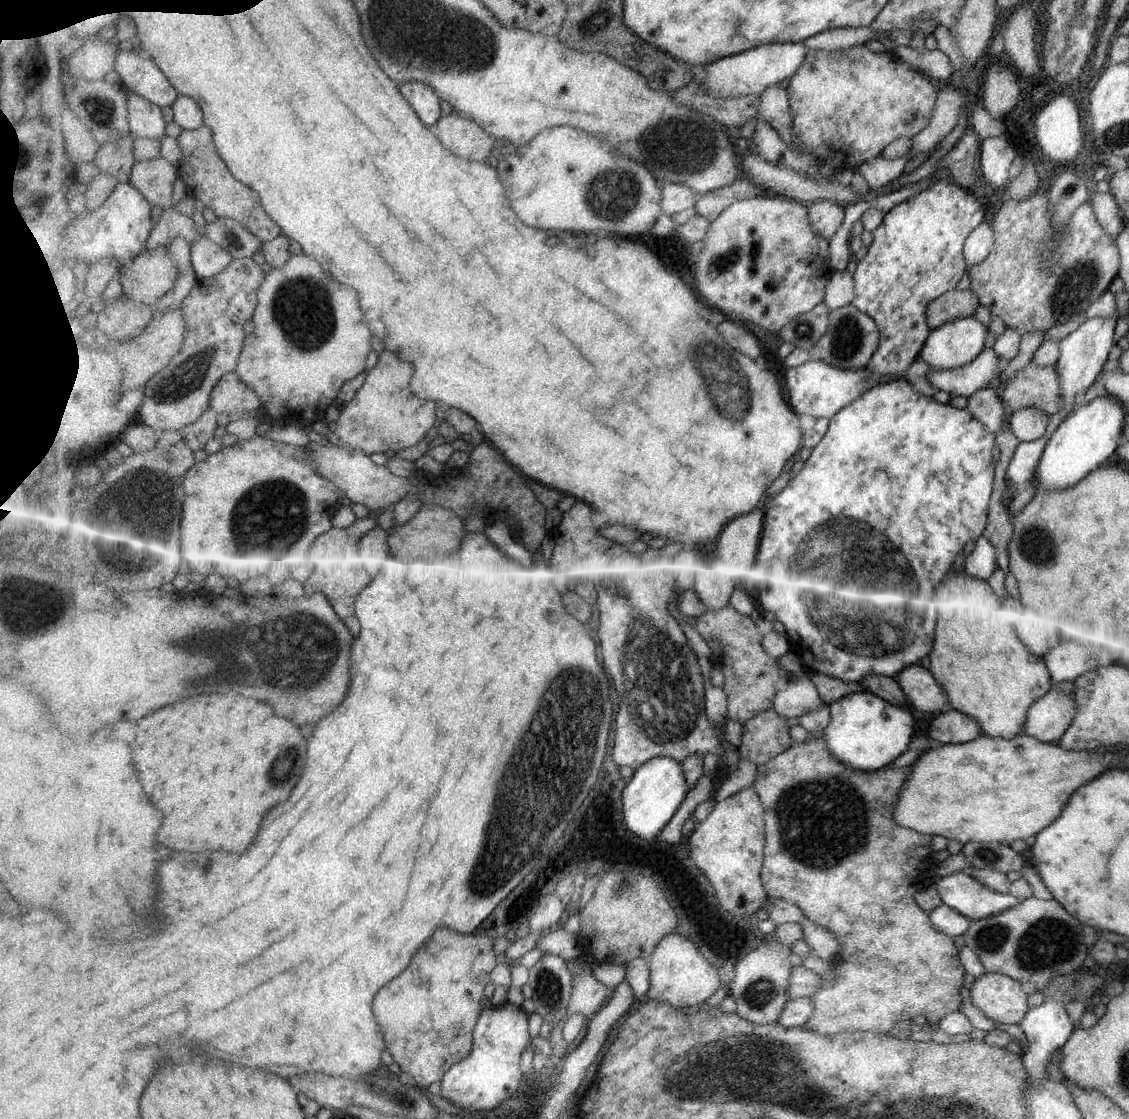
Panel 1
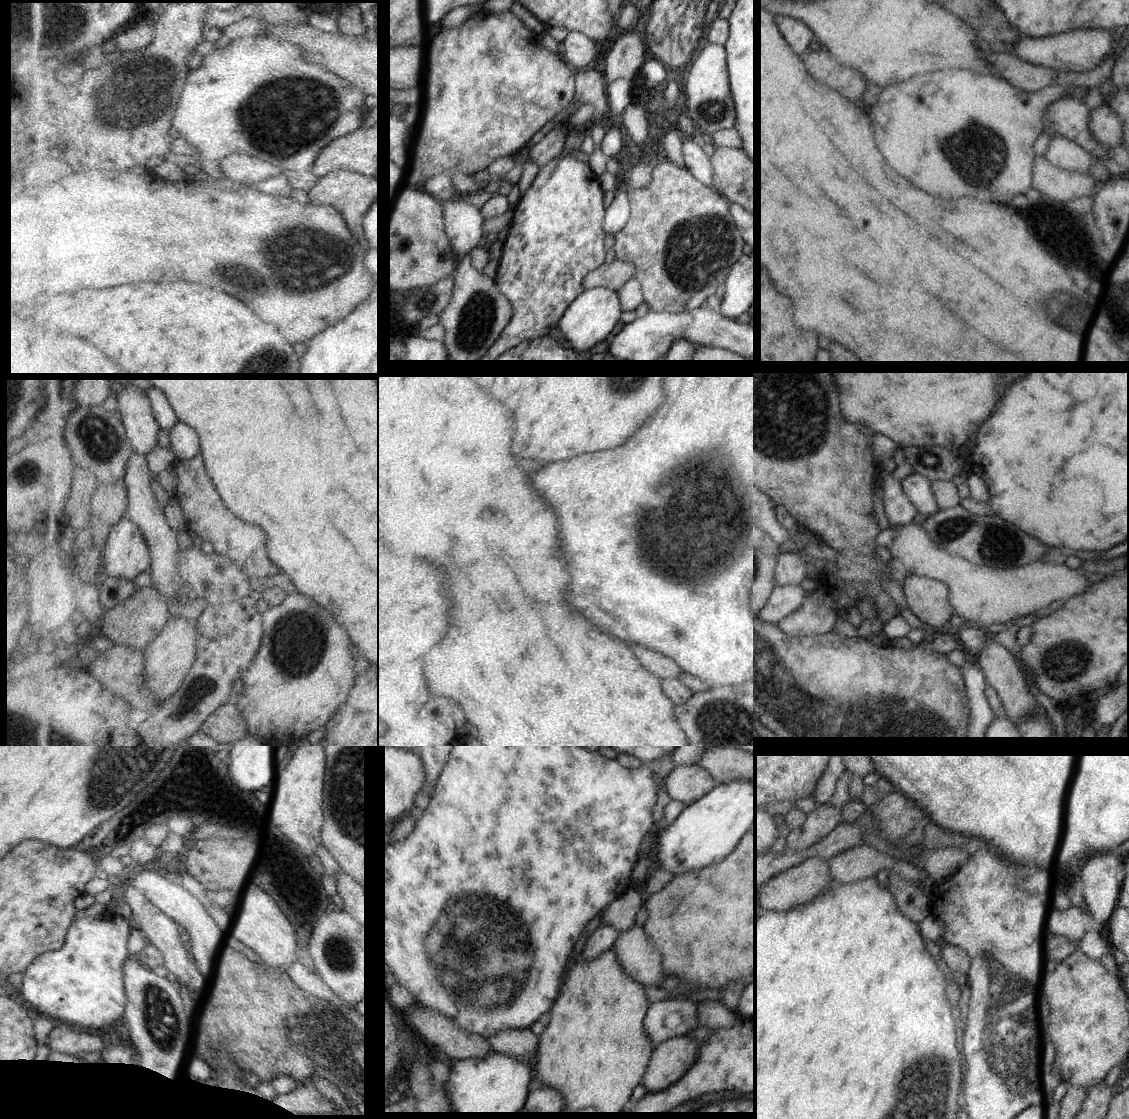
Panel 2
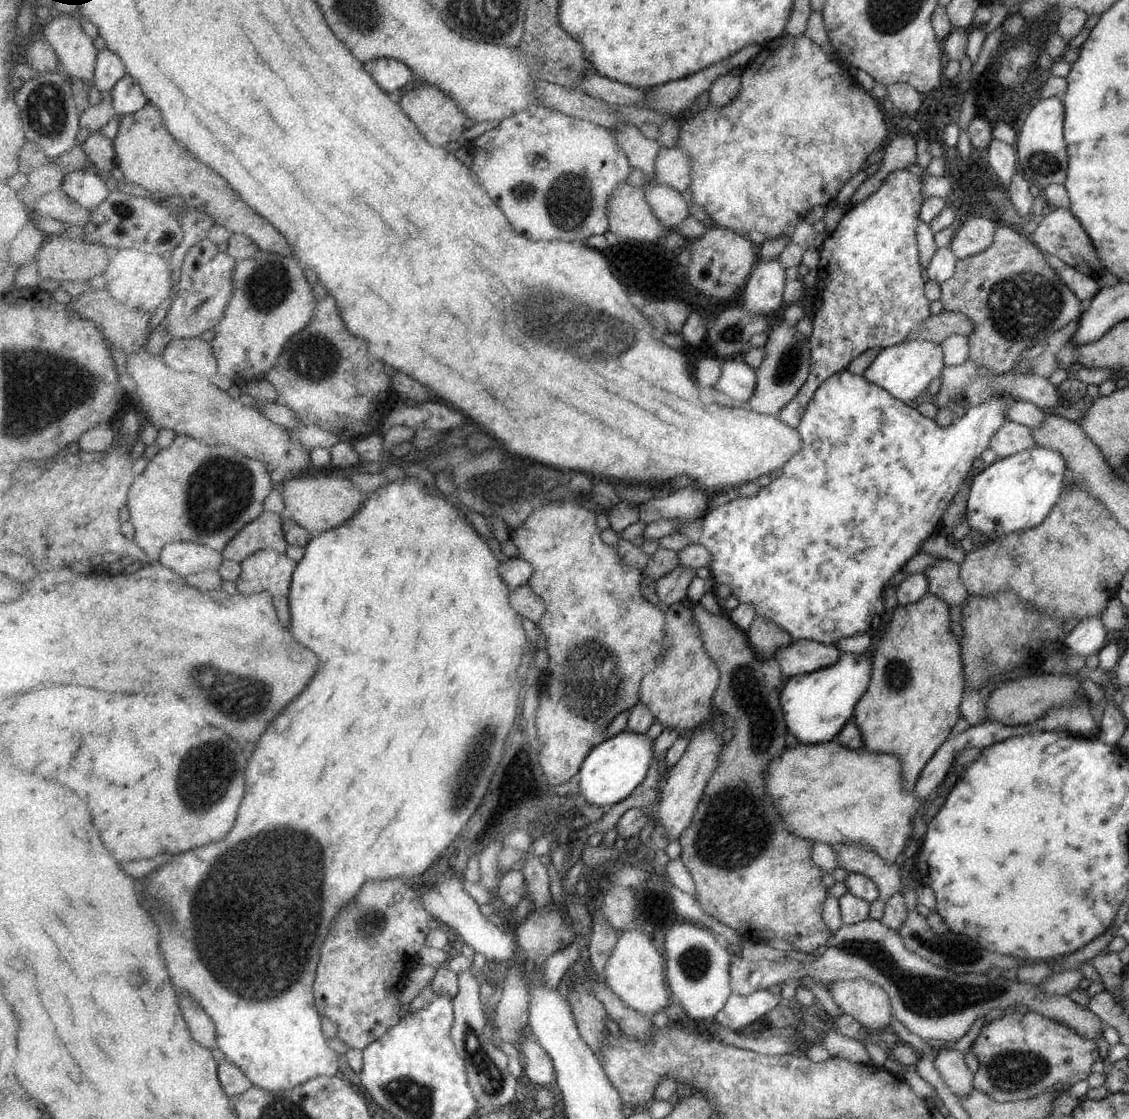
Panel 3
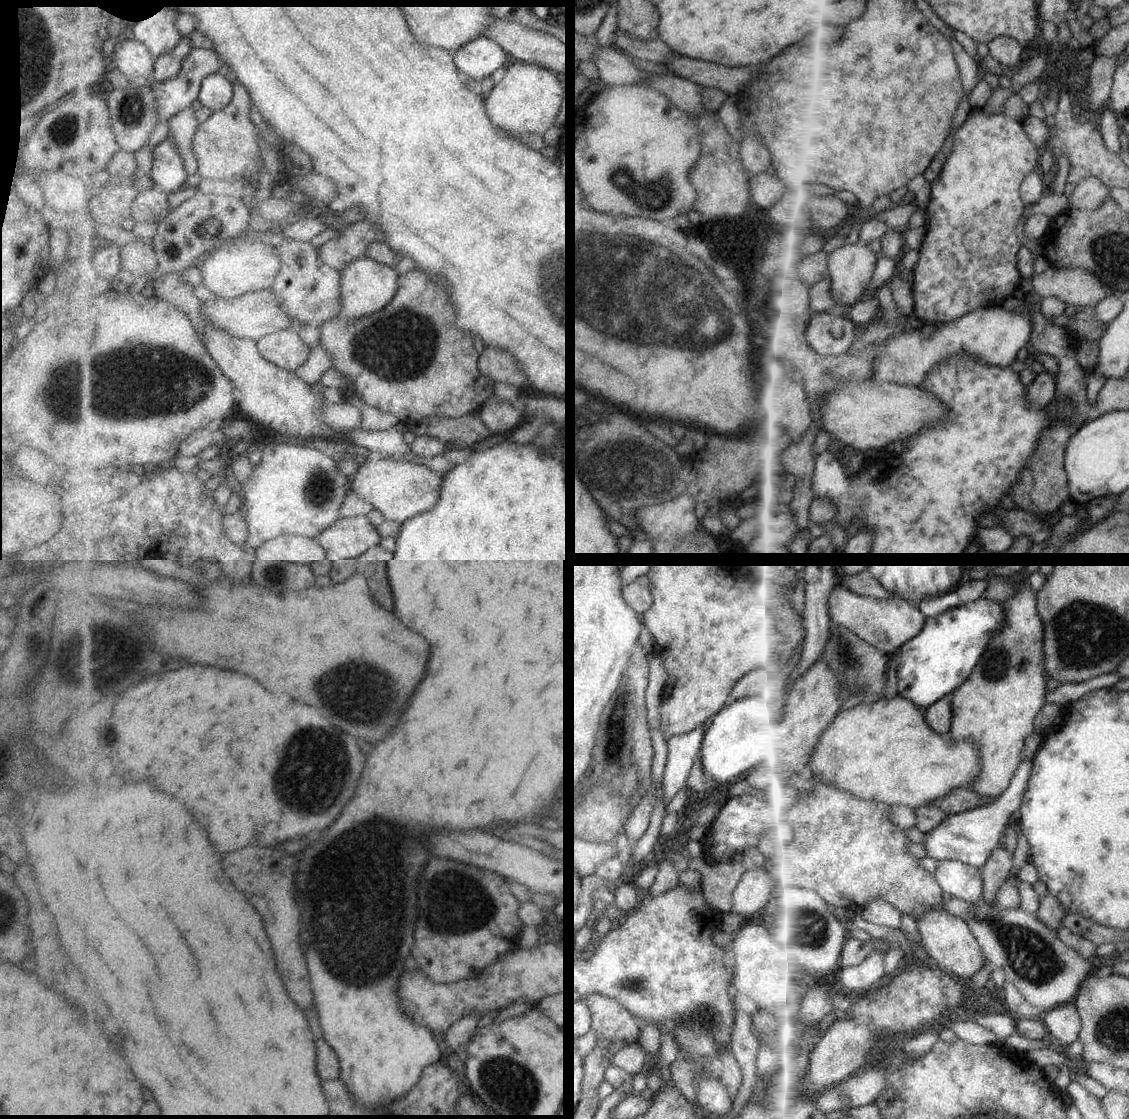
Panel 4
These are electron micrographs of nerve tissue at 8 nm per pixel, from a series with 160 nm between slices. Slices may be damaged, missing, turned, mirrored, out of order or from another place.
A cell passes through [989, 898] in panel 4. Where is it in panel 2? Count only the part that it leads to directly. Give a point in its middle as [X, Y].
[921, 390]

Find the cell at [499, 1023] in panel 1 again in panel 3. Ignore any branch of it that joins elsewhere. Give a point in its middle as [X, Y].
[414, 1073]

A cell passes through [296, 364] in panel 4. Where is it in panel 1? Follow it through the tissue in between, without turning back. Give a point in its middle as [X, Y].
[231, 395]

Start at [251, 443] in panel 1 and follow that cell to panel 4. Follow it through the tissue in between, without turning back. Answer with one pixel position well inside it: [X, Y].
[295, 491]

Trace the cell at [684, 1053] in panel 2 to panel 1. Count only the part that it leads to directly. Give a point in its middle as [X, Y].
[1052, 715]

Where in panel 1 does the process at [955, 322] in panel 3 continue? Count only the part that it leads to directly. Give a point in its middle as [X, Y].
[948, 306]

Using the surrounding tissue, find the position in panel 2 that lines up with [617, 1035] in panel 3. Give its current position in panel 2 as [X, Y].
[259, 987]

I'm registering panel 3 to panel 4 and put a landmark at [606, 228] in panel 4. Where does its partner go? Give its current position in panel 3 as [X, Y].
[511, 250]

